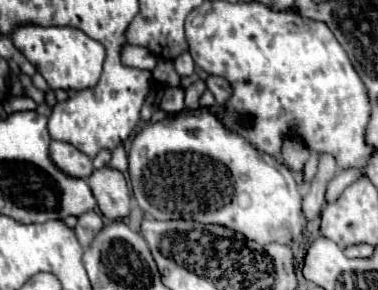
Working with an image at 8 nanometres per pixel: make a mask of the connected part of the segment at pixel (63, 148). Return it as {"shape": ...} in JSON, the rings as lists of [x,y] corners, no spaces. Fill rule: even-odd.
{"shape":[[[53,141],[49,147],[49,153],[53,163],[57,163],[57,167],[61,167],[61,171],[65,171],[67,175],[77,175],[81,179],[87,179],[93,171],[91,159],[79,149],[75,149],[71,143]]]}

